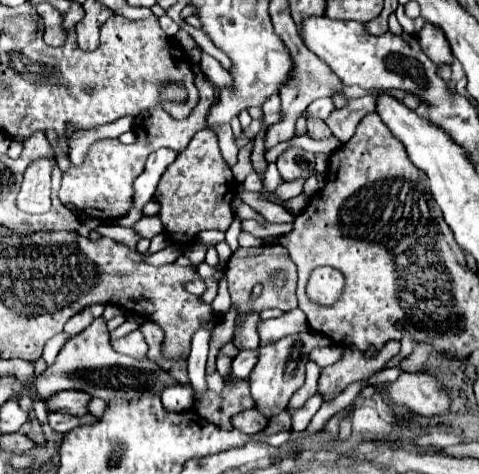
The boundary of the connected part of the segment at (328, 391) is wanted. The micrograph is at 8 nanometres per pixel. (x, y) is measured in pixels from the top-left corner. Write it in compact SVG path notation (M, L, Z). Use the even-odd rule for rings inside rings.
M387 342L375 358L365 358L357 348L345 348L343 360L331 366L321 368L317 392L325 398L325 402L335 400L349 384L353 382L367 382L373 374L381 372L387 362L399 354L399 342Z

